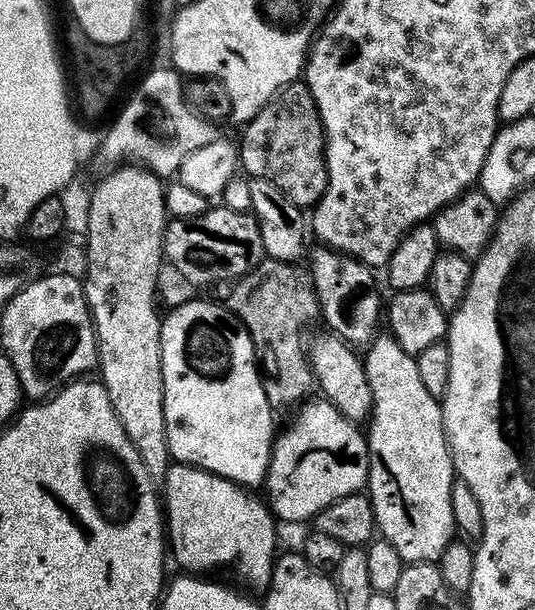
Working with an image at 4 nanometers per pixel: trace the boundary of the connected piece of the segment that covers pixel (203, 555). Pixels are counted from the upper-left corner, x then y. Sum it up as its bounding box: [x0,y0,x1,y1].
[162,463,276,590]

